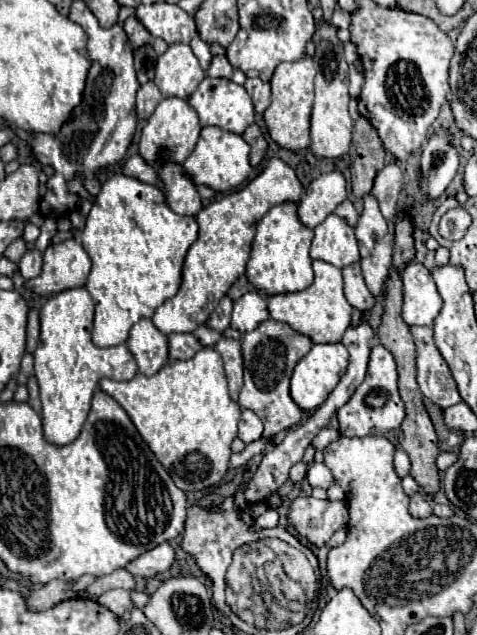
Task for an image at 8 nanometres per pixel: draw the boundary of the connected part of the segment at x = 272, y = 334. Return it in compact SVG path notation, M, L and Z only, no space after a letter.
M273 319L263 321L255 331L245 333L241 341L243 361L245 361L245 381L239 393L239 405L243 409L255 411L255 415L263 421L265 431L263 437L275 437L277 433L297 425L303 417L303 411L293 403L289 395L289 379L297 361L309 353L313 341L291 329L287 323L279 323Z

